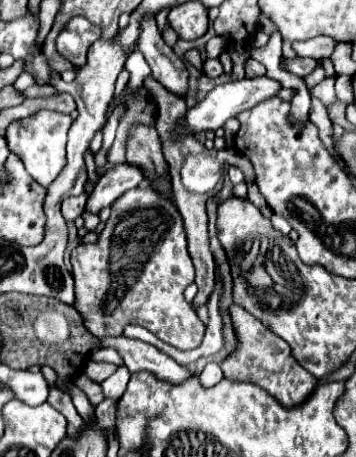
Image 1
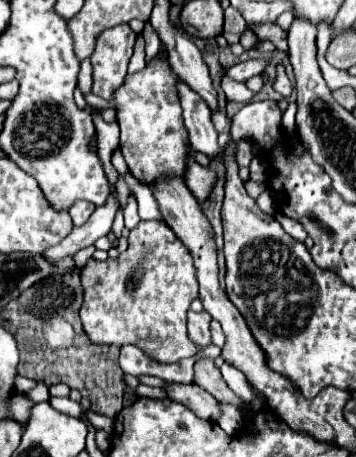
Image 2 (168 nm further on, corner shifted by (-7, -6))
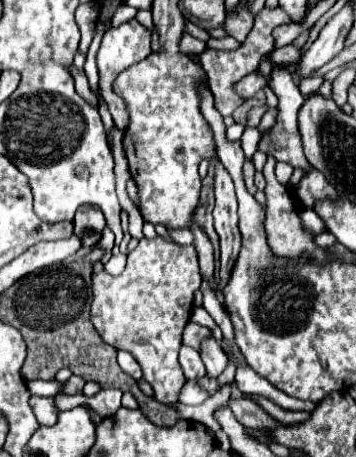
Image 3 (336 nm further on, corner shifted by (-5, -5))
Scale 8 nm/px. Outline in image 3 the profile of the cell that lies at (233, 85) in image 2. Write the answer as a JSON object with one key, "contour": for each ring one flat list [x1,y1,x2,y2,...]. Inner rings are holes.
{"contour":[[255,70,255,72,247,74,241,82,237,82,237,84,235,84,235,90,237,90,237,94,241,94,243,98,251,98,257,90,261,90,261,88,265,88,265,86,267,86,265,76,263,76,259,70]]}

